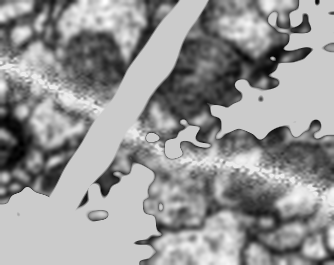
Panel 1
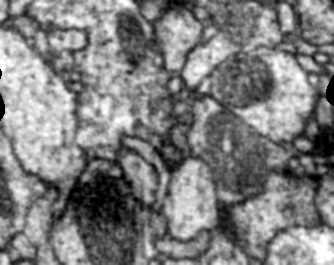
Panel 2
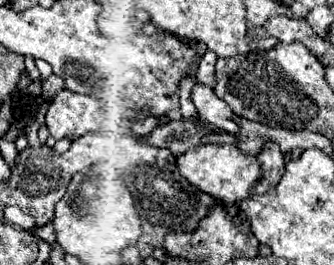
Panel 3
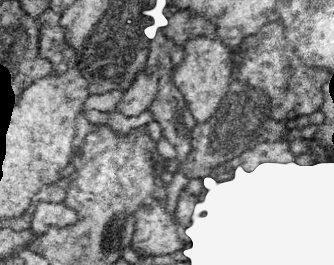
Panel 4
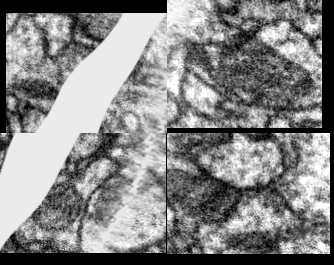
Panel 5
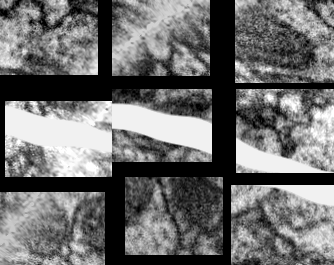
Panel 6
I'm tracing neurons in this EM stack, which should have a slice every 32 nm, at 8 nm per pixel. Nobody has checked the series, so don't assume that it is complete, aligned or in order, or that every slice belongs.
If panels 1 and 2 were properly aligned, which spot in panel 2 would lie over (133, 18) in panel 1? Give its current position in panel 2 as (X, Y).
(280, 128)

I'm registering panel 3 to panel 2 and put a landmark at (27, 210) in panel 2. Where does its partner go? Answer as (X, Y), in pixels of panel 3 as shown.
(284, 17)

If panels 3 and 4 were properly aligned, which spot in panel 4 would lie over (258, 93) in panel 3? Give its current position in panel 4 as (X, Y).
(119, 48)

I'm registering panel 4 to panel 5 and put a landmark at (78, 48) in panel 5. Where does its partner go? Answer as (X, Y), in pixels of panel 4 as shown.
(69, 199)

